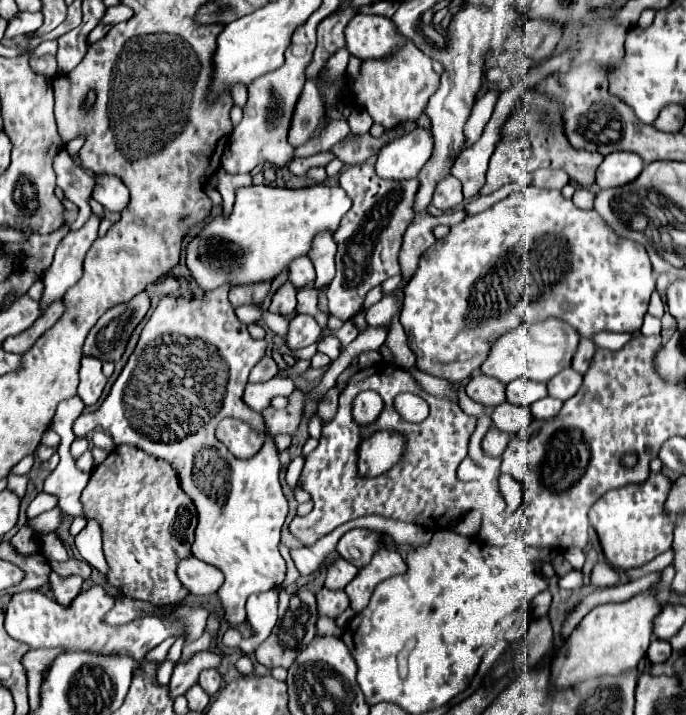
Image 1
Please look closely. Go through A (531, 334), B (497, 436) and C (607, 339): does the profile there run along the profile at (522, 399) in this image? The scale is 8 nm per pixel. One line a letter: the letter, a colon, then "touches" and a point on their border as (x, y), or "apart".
A: touches (528, 379)
B: apart
C: apart

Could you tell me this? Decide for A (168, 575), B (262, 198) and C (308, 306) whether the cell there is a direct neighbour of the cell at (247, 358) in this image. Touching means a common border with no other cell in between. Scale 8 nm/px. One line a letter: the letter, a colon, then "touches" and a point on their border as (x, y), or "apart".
A: touches (178, 481)
B: touches (219, 285)
C: apart

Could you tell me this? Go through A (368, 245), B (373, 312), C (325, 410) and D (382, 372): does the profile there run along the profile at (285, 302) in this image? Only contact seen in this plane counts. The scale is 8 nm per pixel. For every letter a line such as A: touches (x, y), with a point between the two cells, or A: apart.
A: apart
B: apart
C: apart
D: apart

